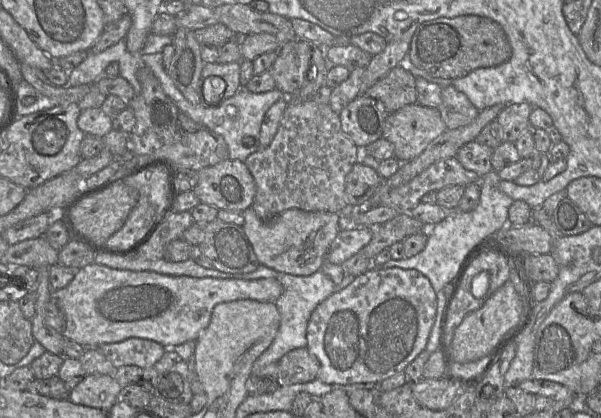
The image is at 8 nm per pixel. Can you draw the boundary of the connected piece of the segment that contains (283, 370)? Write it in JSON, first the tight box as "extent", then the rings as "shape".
{"extent":[277,347,320,387],"shape":[[[307,347],[289,351],[277,363],[277,381],[280,387],[313,381],[320,368],[319,360]]]}

